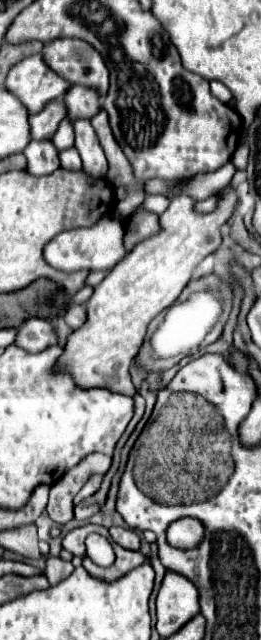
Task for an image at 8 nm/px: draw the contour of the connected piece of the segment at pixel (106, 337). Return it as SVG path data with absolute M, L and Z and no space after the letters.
M225 188L221 190L223 198L217 206L215 212L211 214L197 214L193 212L193 204L195 200L189 196L177 196L171 200L169 208L161 214L161 226L163 230L157 236L151 236L147 240L143 240L141 244L137 244L131 252L127 252L105 276L105 280L95 286L93 296L87 302L87 320L81 328L73 330L67 336L67 344L63 354L59 356L57 364L55 364L55 372L65 370L67 374L71 374L73 382L77 386L83 388L107 388L111 392L119 392L125 396L133 396L135 388L131 384L129 378L129 366L131 360L135 358L143 338L145 338L145 330L147 324L165 308L169 308L177 296L181 294L181 290L187 286L193 268L205 258L209 256L213 250L217 250L217 246L221 244L221 226L233 216L235 210L235 202L237 202L237 194L233 188Z

